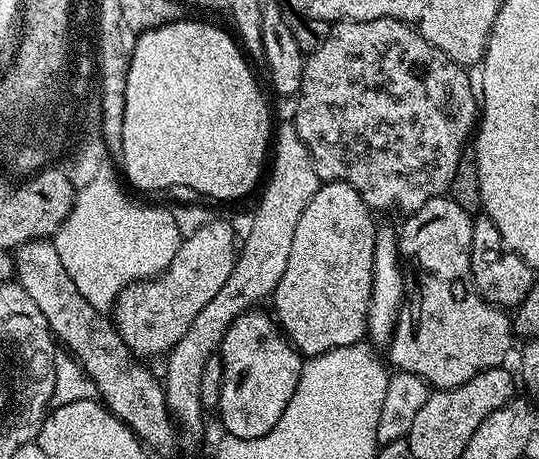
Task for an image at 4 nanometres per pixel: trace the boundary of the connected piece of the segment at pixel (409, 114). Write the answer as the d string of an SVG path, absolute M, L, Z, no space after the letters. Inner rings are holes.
M377 18L376 20L340 20L331 24L331 33L317 46L303 62L303 77L297 93L295 104L295 117L293 123L301 142L311 155L313 170L317 170L320 181L345 182L353 186L361 194L368 208L396 208L402 214L416 212L425 202L434 196L444 195L453 182L453 174L457 174L457 166L464 159L463 147L468 147L473 136L473 129L477 124L477 88L471 85L467 77L468 69L464 65L453 62L441 50L437 50L419 32L418 27L412 26L405 20L393 18Z

